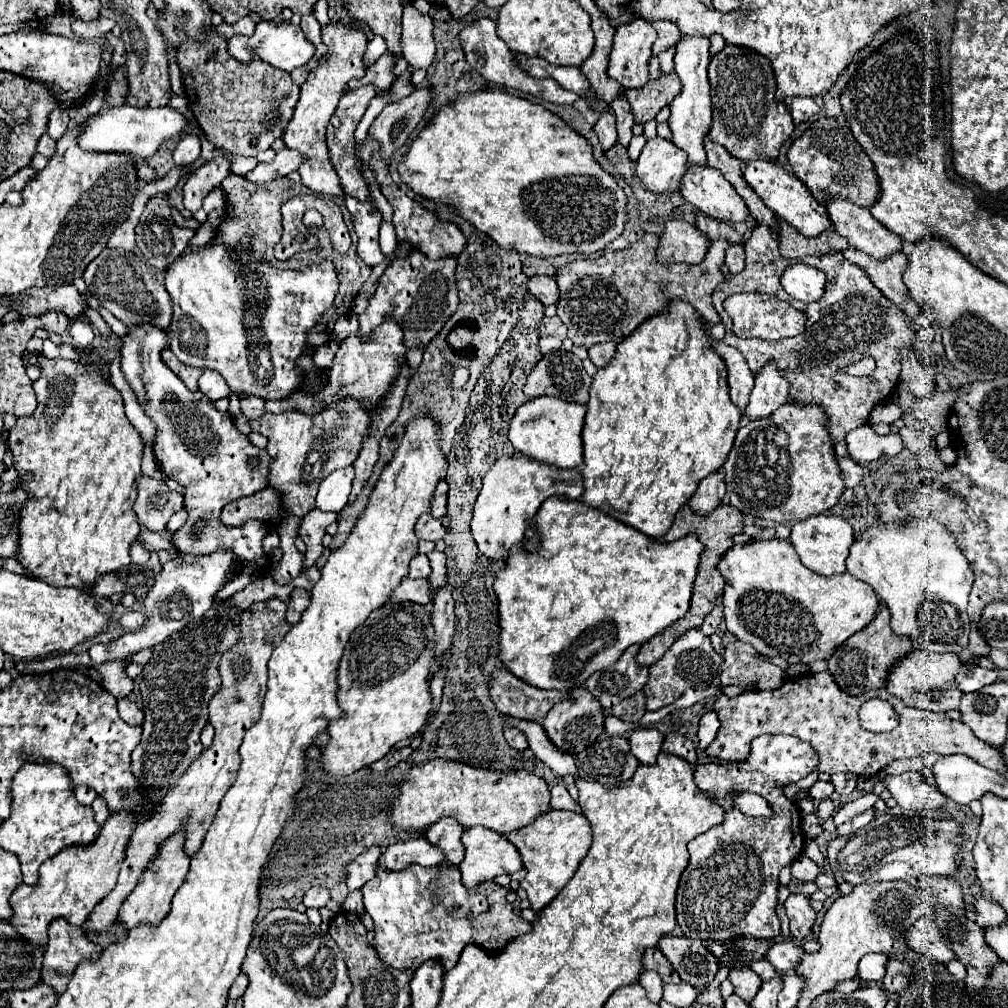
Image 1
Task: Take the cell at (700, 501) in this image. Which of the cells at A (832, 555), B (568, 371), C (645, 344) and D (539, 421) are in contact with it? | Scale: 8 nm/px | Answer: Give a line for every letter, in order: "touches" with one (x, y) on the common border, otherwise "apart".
A: apart
B: apart
C: touches (699, 483)
D: apart

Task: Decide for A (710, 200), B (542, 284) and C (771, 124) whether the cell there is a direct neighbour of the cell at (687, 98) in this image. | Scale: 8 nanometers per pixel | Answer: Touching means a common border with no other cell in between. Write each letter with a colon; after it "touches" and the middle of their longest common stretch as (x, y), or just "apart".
A: touches (698, 165)
B: apart
C: touches (710, 95)

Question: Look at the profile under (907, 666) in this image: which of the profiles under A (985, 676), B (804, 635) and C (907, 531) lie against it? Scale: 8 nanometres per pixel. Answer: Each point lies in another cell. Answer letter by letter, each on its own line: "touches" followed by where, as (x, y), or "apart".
A: touches (955, 680)
B: apart
C: touches (934, 652)

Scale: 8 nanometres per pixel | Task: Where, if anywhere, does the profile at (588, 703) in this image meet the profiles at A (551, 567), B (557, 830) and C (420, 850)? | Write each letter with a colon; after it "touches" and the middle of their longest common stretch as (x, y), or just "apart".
A: touches (575, 687)
B: apart
C: apart

